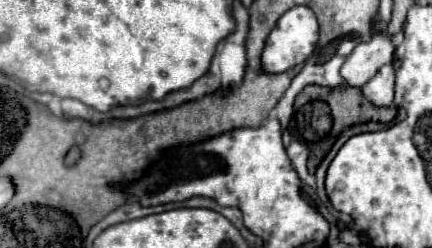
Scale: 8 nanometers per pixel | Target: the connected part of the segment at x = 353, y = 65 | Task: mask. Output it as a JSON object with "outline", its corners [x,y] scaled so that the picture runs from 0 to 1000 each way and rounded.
{"outline":[[[870,125],[861,157],[847,173],[824,181],[824,198],[810,214],[792,270],[792,310],[801,343],[838,351],[847,327],[856,327],[870,286],[903,254],[912,230],[912,173],[907,149],[889,125]]]}

